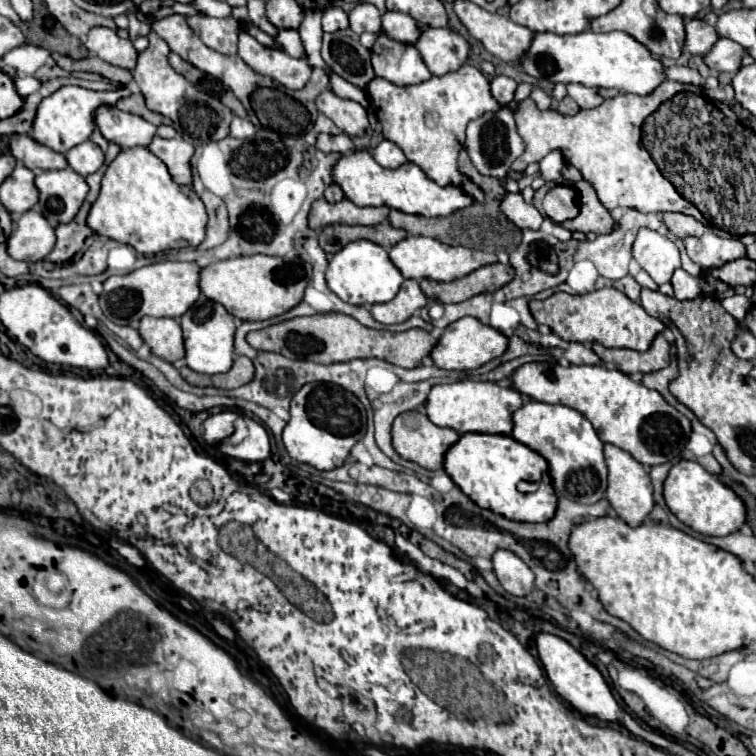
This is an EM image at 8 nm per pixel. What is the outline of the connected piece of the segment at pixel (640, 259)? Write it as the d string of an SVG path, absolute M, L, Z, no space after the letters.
M642 228L632 246L632 256L652 280L660 286L670 282L676 268L680 268L678 248L660 232Z

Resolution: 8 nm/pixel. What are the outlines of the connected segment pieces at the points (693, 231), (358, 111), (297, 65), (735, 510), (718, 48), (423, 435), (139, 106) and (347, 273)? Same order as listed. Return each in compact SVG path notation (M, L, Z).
M666 212L664 214L664 226L668 228L668 232L672 232L674 236L678 236L682 240L688 236L700 236L706 232L704 224L700 224L692 216L678 214L678 212Z
M324 90L316 98L316 106L318 106L318 112L326 114L342 132L346 132L352 138L364 136L370 126L368 114L358 102L338 98L332 90Z
M242 30L238 38L238 56L256 72L270 76L282 86L288 86L288 90L304 88L312 74L306 60L292 58L284 50L264 48L246 30Z
M680 460L670 468L668 478L664 480L664 498L666 506L680 522L706 536L728 536L740 530L740 526L746 522L746 508L742 500L698 462Z
M720 38L708 54L704 54L704 64L718 72L738 72L740 60L744 56L744 48L728 38Z
M410 410L400 414L392 424L392 446L394 450L410 462L416 462L418 466L426 470L438 470L444 464L446 450L460 438L458 432L452 428L440 428L428 420L428 416L422 410Z
M132 94L132 96L128 96L128 98L122 98L120 102L116 102L116 108L118 108L118 110L124 110L124 112L130 112L130 114L136 114L136 116L140 116L140 118L156 124L156 126L160 126L160 124L170 124L168 118L164 118L162 114L156 114L156 112L152 112L152 110L146 108L142 94Z
M356 240L356 242L348 242L344 250L332 256L326 270L326 282L328 282L328 288L340 300L358 304L358 306L364 306L364 304L372 306L378 302L390 302L398 294L404 278L400 270L390 262L388 252L382 246L368 240Z

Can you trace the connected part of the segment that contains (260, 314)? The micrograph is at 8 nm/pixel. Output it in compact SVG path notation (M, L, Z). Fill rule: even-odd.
M256 254L256 256L240 256L234 260L220 260L220 262L214 262L206 268L202 268L200 270L200 292L208 300L220 302L238 320L268 320L268 318L280 316L284 312L288 312L290 308L294 308L302 300L304 290L310 284L310 280L312 280L312 266L302 262L300 258L288 262L284 258Z

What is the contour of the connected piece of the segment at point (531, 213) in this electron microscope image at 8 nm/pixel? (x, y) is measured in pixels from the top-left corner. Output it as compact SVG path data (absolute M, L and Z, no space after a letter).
M506 194L502 200L500 200L500 210L502 214L514 222L518 228L532 228L532 230L538 230L540 224L542 224L542 214L532 206L532 204L526 204L522 194Z

